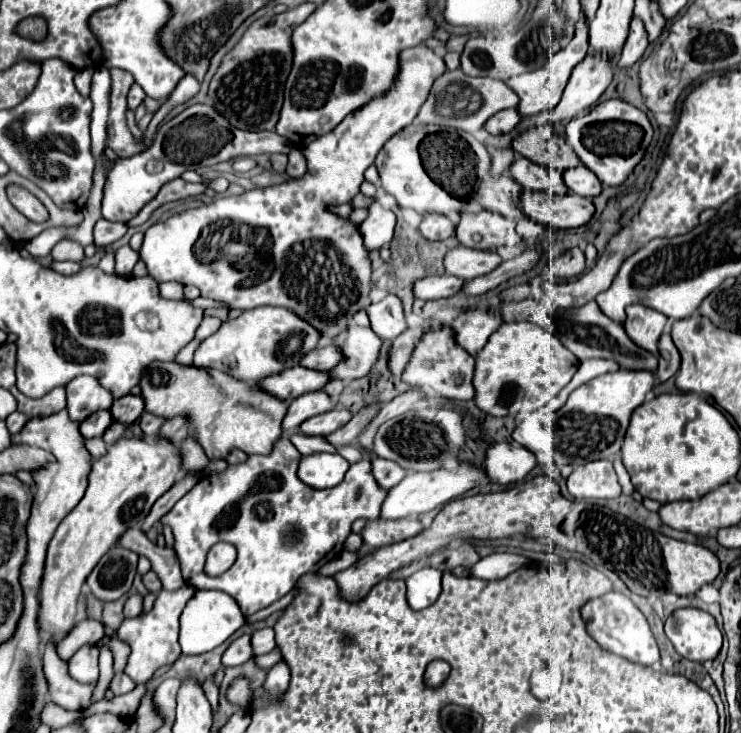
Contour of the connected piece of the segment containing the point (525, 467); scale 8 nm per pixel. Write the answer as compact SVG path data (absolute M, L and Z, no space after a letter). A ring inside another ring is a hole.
M496 443L486 451L484 471L496 485L522 481L536 465L534 455L516 443Z

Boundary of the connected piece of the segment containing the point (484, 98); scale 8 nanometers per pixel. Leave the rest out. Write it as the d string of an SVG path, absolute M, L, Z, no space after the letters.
M456 69L446 71L438 81L434 81L428 99L418 113L418 119L422 123L458 127L468 133L476 133L484 129L486 119L490 119L494 113L506 107L518 107L518 95L504 81L490 77L468 77L460 69Z

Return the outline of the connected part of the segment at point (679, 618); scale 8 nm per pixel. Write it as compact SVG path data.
M696 607L676 609L664 623L664 631L674 649L690 661L714 659L722 647L722 633L716 619Z

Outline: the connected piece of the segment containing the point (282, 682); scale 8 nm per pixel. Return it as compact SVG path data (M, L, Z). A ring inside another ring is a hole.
M282 659L280 663L276 663L270 671L268 671L268 677L264 681L264 689L268 691L268 695L274 699L274 695L282 695L288 687L288 681L290 681L290 667L288 663Z

